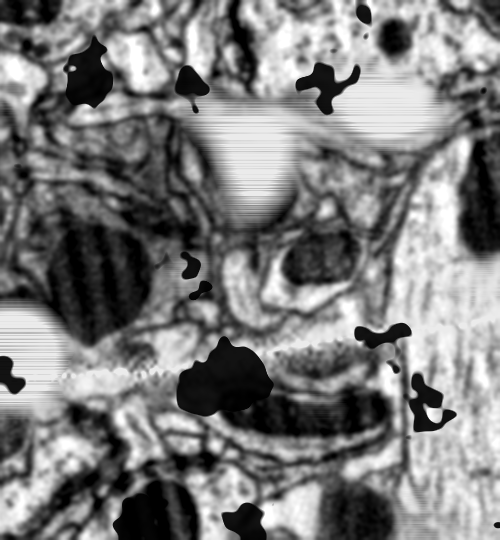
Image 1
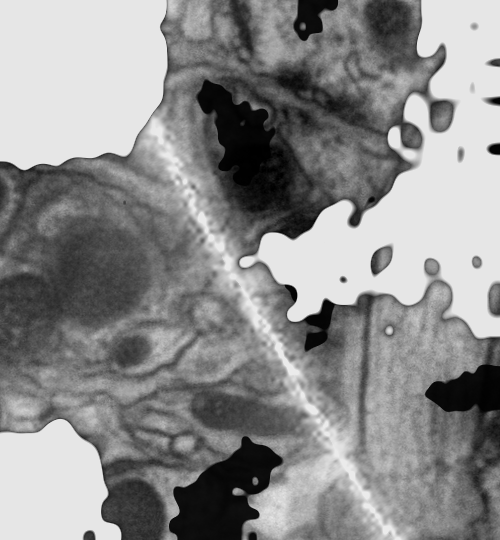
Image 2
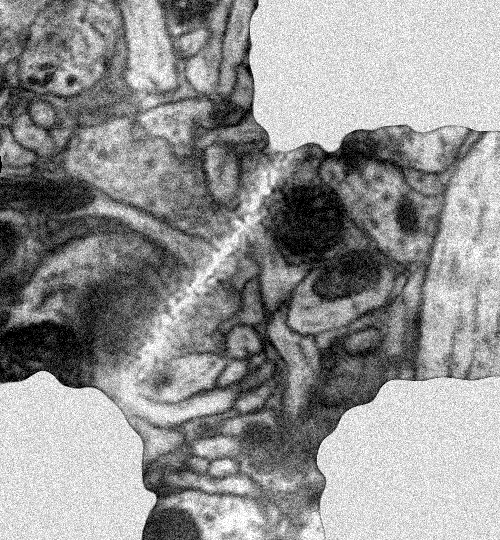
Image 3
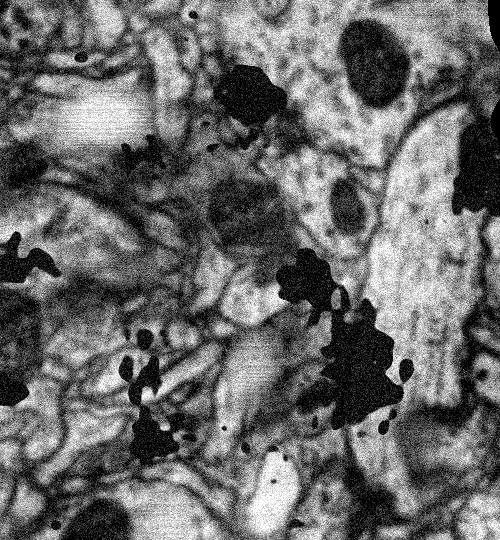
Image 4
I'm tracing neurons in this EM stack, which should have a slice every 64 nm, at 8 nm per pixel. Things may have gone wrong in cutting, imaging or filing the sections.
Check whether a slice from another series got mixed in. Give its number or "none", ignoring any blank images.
none

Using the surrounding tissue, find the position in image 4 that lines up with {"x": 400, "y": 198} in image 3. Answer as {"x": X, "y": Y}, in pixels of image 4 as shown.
{"x": 337, "y": 190}

